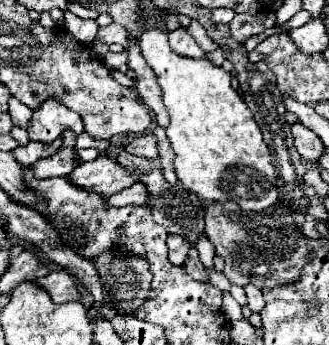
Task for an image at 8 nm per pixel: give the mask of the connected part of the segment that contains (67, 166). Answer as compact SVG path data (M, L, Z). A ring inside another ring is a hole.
M64 131L62 139L64 139L64 147L56 155L40 159L36 165L32 165L36 179L66 177L74 169L72 151L74 151L74 143L76 143L76 135L72 135L72 131Z

